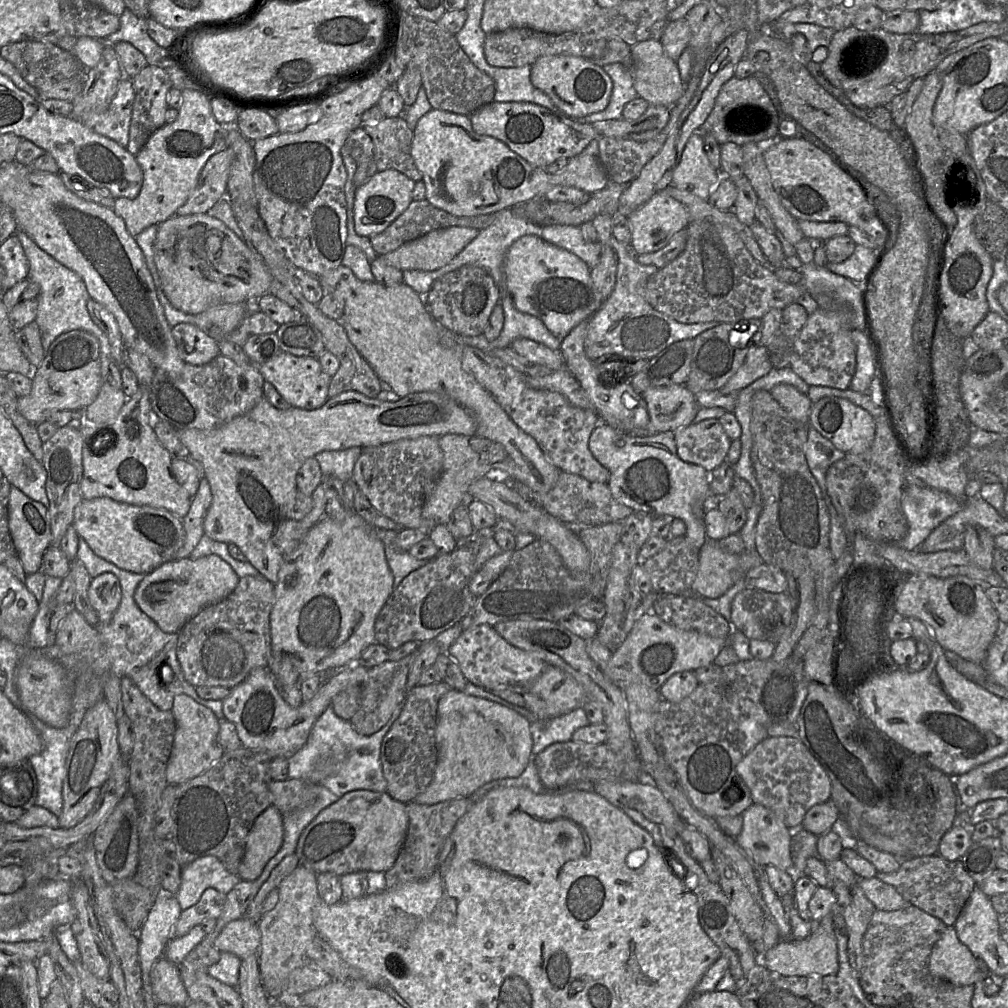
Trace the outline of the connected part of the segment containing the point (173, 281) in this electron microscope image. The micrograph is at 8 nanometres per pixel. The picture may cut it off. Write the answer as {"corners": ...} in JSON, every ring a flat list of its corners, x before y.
{"corners":[[208,214,174,215,158,224,154,261,165,296,174,308,187,314,198,314,219,304,256,301,270,293,272,276,263,260,222,221]]}

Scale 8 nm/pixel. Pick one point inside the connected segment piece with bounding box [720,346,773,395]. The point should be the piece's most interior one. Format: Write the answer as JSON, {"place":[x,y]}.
{"place":[757,364]}

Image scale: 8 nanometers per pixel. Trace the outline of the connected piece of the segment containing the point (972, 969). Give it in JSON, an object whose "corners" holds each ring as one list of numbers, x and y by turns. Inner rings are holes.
{"corners":[[947,926,934,944,929,957,929,971,958,986,974,985,977,981,977,958,959,940,954,926]]}

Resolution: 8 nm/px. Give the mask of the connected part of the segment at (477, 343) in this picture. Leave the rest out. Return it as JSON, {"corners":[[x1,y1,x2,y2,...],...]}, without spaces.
{"corners":[[506,282,501,304,504,312,504,324,500,335,492,341,486,339,483,334,478,336,457,335,461,337,463,344,491,351,509,347,516,339,526,338,544,344,553,350,560,349,561,340,554,336,539,318,516,309,507,290]]}

